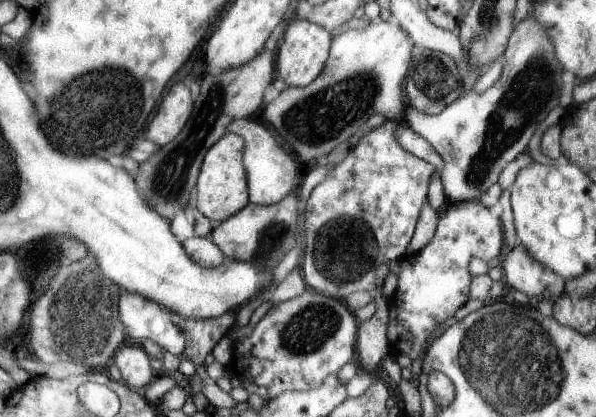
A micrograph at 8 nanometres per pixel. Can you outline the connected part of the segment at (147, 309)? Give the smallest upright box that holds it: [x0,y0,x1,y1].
[119,291,185,355]

